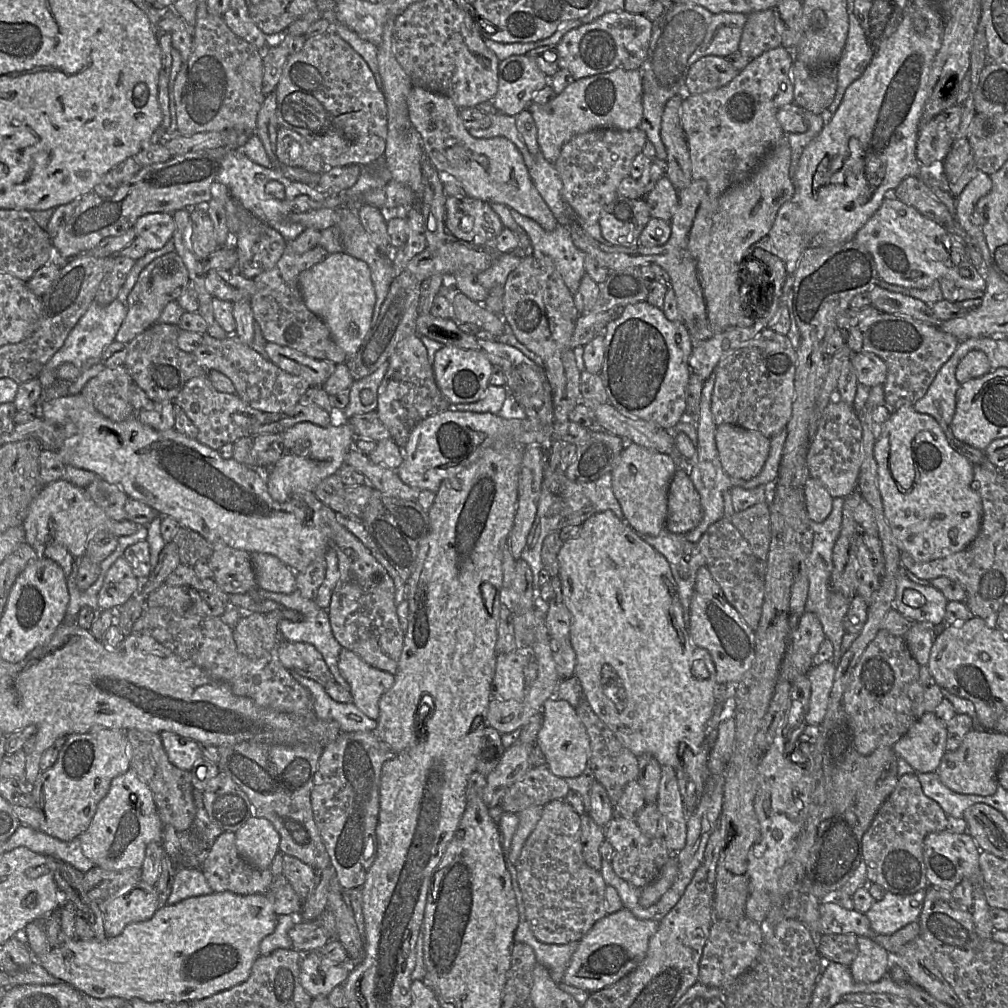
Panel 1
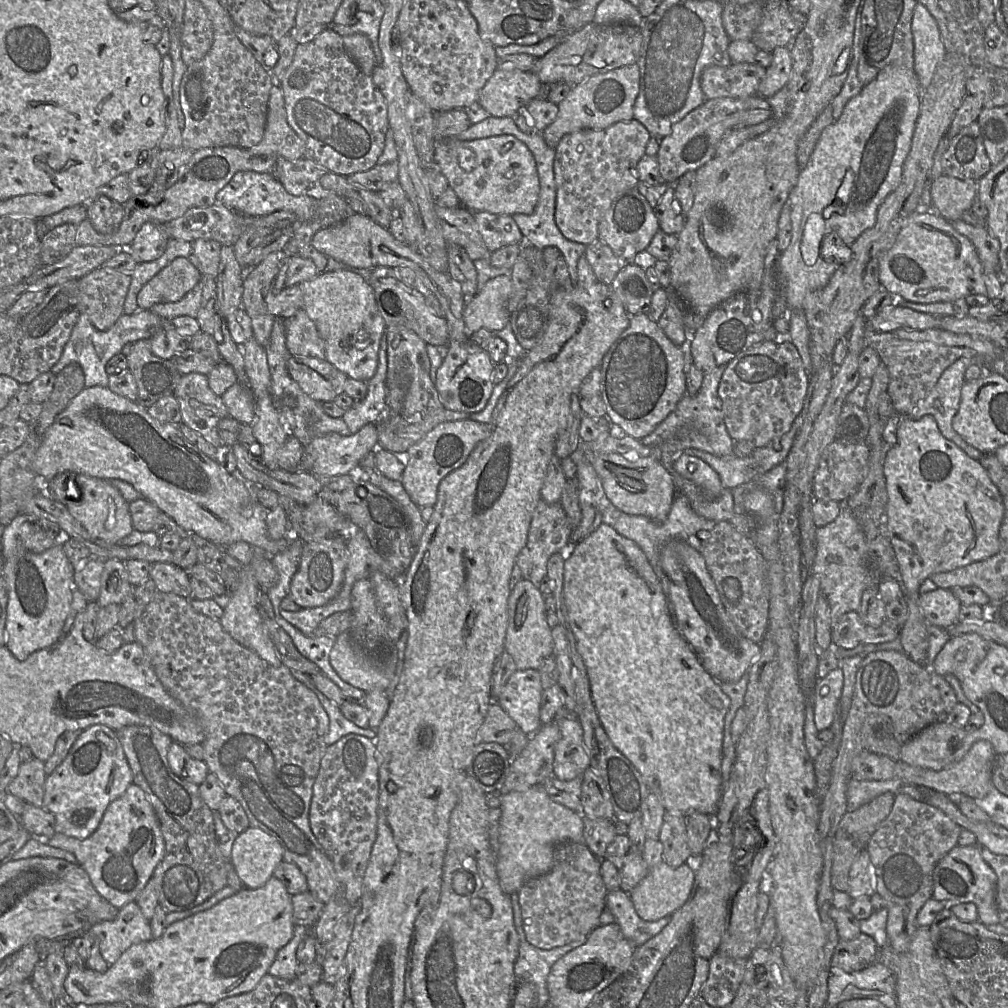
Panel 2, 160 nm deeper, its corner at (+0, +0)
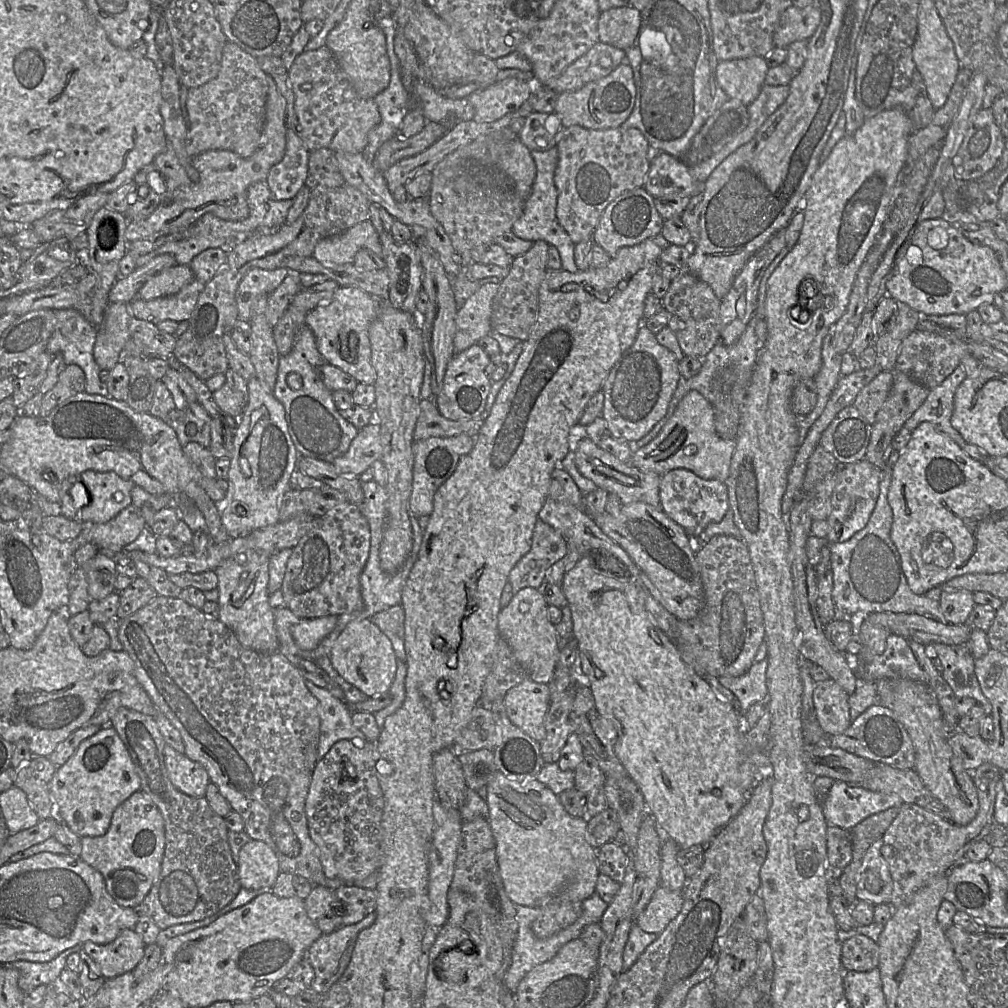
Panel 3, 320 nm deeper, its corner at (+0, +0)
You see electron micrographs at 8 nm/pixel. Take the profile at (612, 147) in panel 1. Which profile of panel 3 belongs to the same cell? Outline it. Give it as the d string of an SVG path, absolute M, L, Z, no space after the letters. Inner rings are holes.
M573 125L565 128L561 132L561 138L557 142L558 150L558 163L554 173L554 183L557 189L557 206L556 206L556 217L559 224L570 236L574 244L577 244L583 240L593 238L593 232L597 226L597 223L604 212L605 208L609 203L611 203L615 198L617 198L622 193L633 190L636 188L644 187L646 182L646 177L650 168L650 162L647 158L647 151L649 148L649 143L642 132L637 128L624 129L622 127L609 128L609 129L588 129L579 125Z

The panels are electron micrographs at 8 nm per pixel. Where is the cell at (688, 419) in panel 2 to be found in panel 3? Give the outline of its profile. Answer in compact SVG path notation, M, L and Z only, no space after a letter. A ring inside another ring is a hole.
M785 247L782 251L780 251L780 253L776 256L776 258L771 262L771 264L765 270L759 284L759 290L757 296L757 308L755 310L754 315L747 324L745 331L738 339L738 341L731 346L725 346L718 341L718 343L716 343L716 345L711 349L711 351L702 359L702 367L700 371L695 376L689 379L680 380L673 394L673 397L670 401L668 407L668 413L666 413L666 415L651 429L651 431L648 434L646 434L643 438L641 438L635 443L634 449L638 449L647 445L655 437L657 437L657 435L664 427L664 425L673 415L678 403L689 391L691 390L698 391L705 399L711 401L711 391L712 391L712 383L714 377L717 374L717 372L725 366L733 367L734 375L736 376L735 384L733 385L731 390L731 398L733 403L737 405L737 407L739 408L740 417L741 417L741 405L744 402L746 391L751 379L751 374L756 364L757 351L763 345L759 343L759 340L756 336L755 327L759 320L765 320L765 297L766 297L767 281L770 278L771 274L779 265L779 263L784 259L784 257L789 253L790 250L791 249Z

